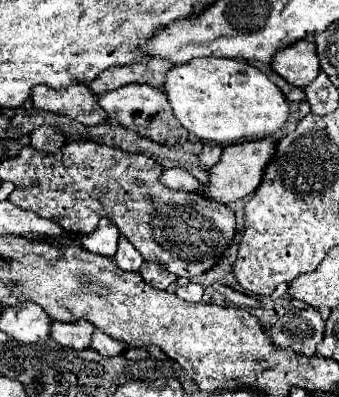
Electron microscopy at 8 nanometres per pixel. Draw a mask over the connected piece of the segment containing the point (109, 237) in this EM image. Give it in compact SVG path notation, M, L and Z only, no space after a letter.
M102 218L98 222L98 228L90 234L90 236L78 236L78 242L94 252L94 254L100 254L100 256L114 256L116 252L116 244L118 244L118 238L120 238L120 232L118 228L114 228L114 224L106 218Z

